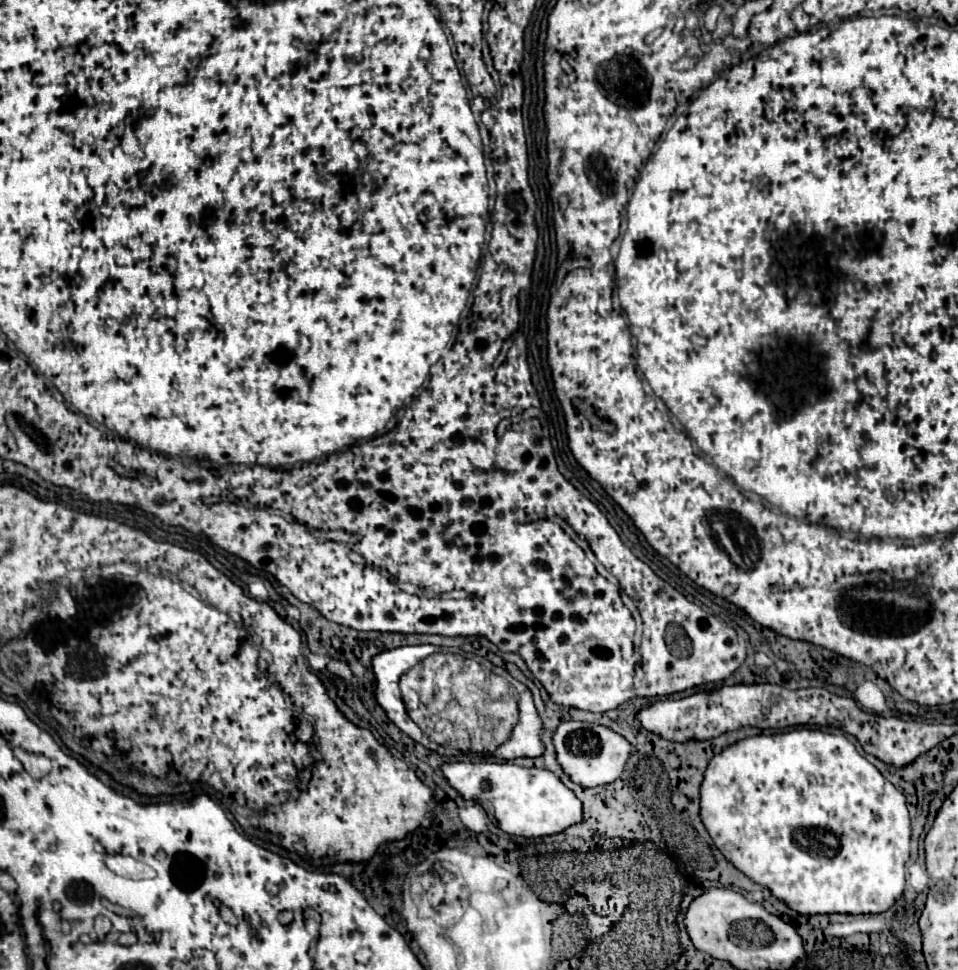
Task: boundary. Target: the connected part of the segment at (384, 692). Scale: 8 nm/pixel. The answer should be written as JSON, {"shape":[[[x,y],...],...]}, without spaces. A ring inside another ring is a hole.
{"shape":[[[406,645],[406,647],[396,647],[396,649],[390,649],[390,651],[382,651],[380,655],[374,655],[372,657],[372,671],[374,671],[374,677],[376,677],[376,701],[378,705],[386,711],[388,719],[400,729],[404,731],[408,737],[412,737],[414,741],[422,743],[424,747],[434,747],[434,743],[420,731],[420,727],[406,715],[406,709],[404,709],[404,703],[400,699],[400,689],[398,689],[398,679],[404,671],[408,671],[410,667],[414,667],[420,659],[428,657],[430,653],[436,653],[436,651],[446,651],[438,645]]]}

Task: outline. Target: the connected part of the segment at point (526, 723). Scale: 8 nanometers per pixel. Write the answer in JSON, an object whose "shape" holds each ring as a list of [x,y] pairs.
{"shape":[[[494,667],[494,673],[498,673],[500,677],[504,677],[514,689],[522,689],[522,693],[518,693],[518,723],[512,729],[510,737],[506,739],[506,743],[502,743],[494,753],[496,759],[518,759],[518,757],[538,757],[542,755],[544,747],[540,741],[540,727],[542,721],[534,709],[532,703],[532,693],[518,683],[516,679],[512,679],[504,669]]]}

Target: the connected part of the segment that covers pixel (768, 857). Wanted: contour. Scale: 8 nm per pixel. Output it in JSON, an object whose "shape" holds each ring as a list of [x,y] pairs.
{"shape":[[[794,729],[786,733],[774,733],[774,735],[754,735],[740,739],[726,749],[722,749],[718,755],[714,755],[704,771],[704,781],[700,785],[700,817],[710,833],[714,845],[720,849],[720,853],[736,867],[740,869],[748,879],[752,879],[758,885],[764,885],[770,889],[774,897],[784,901],[790,909],[802,913],[802,915],[816,915],[816,913],[882,913],[904,891],[904,865],[910,857],[910,815],[906,809],[904,795],[886,781],[880,771],[866,761],[856,747],[844,737],[844,735],[830,735],[818,729]]]}

